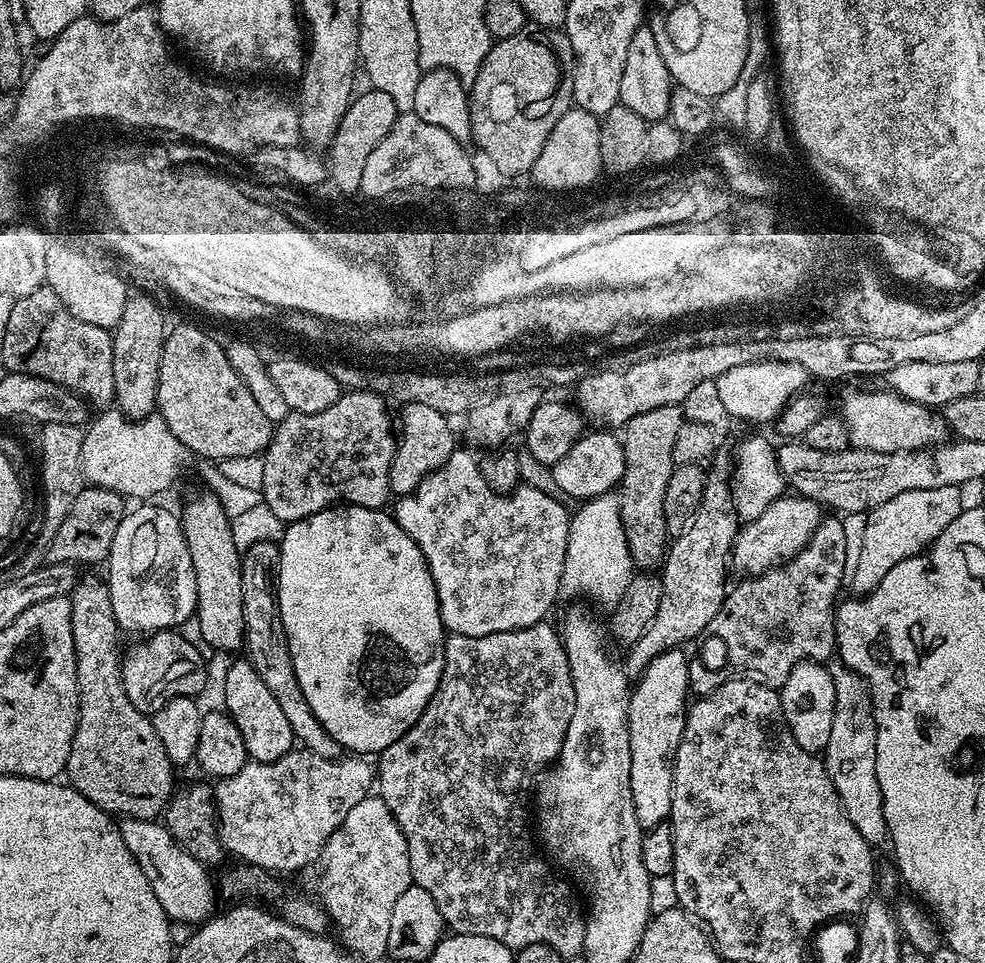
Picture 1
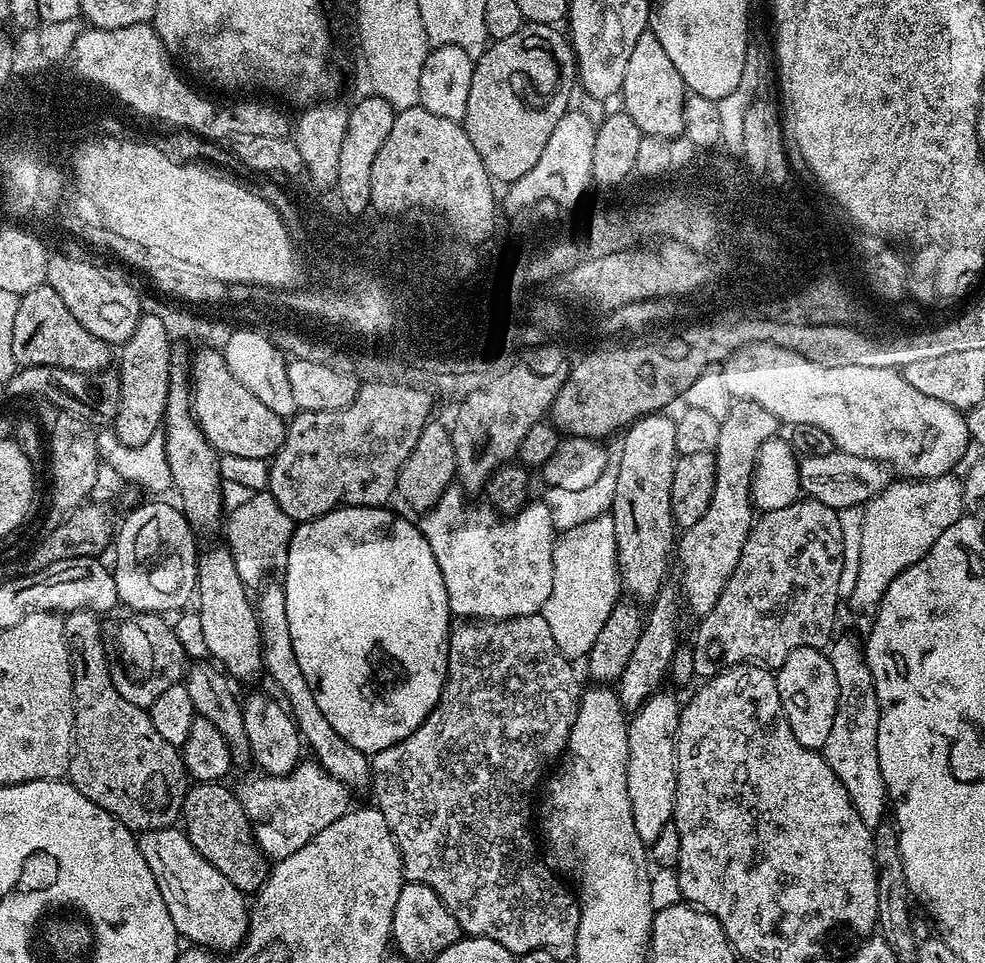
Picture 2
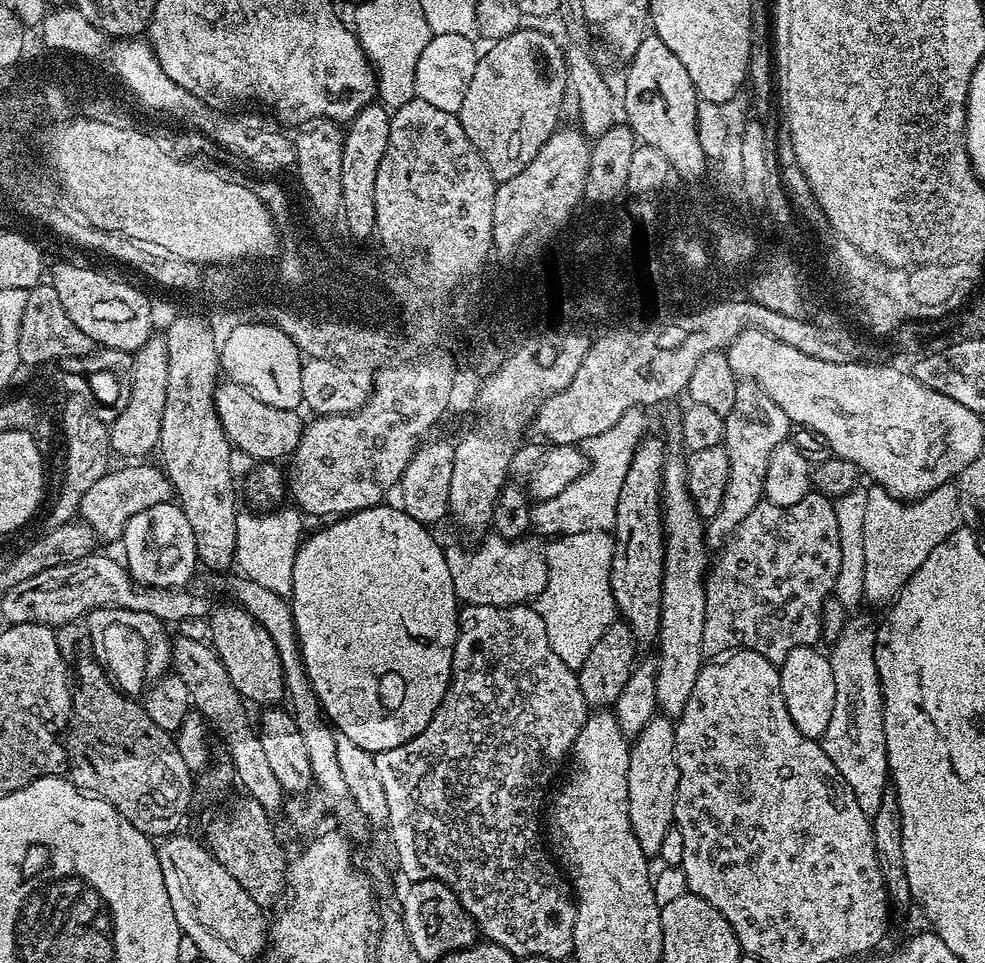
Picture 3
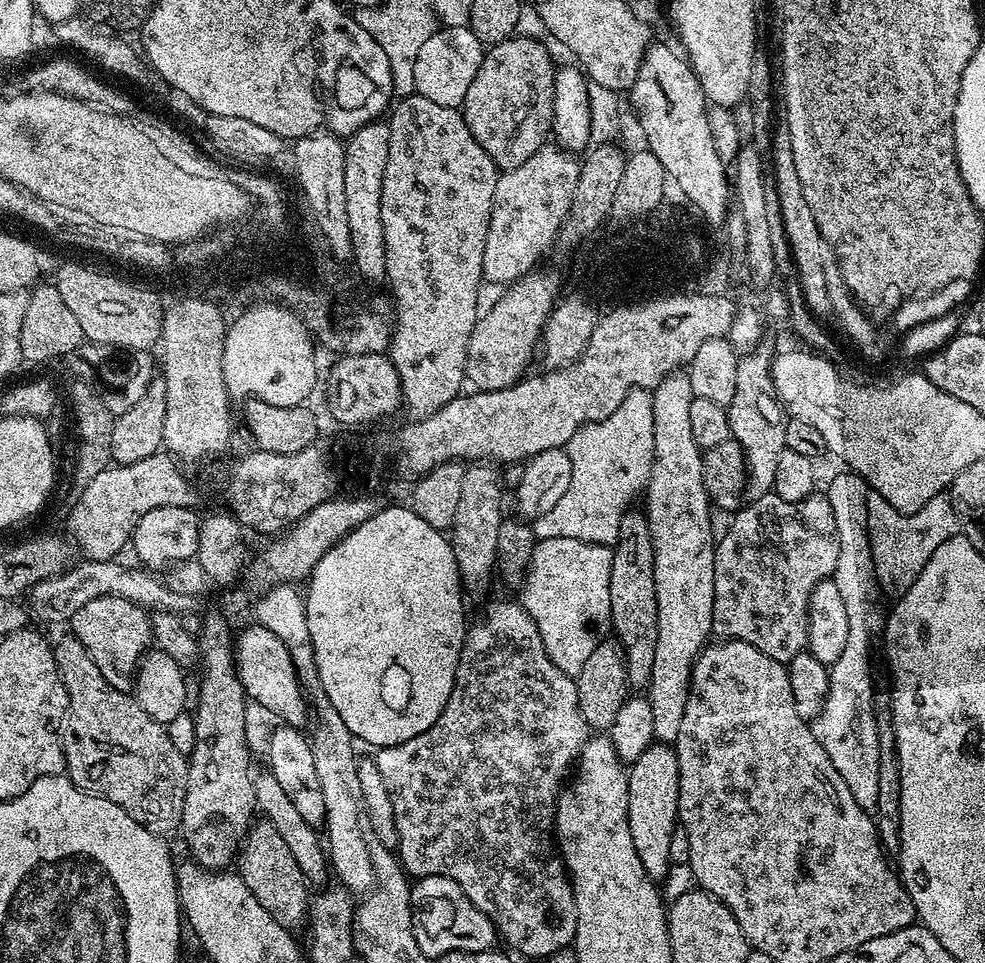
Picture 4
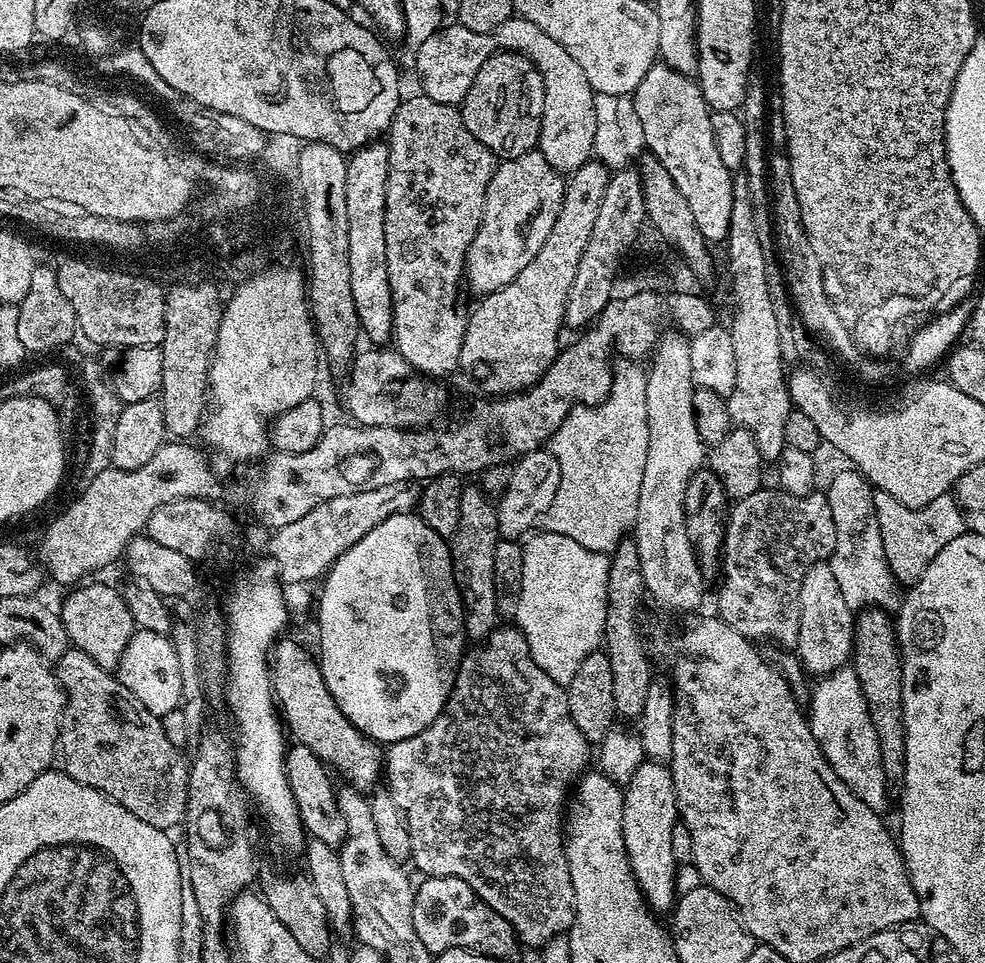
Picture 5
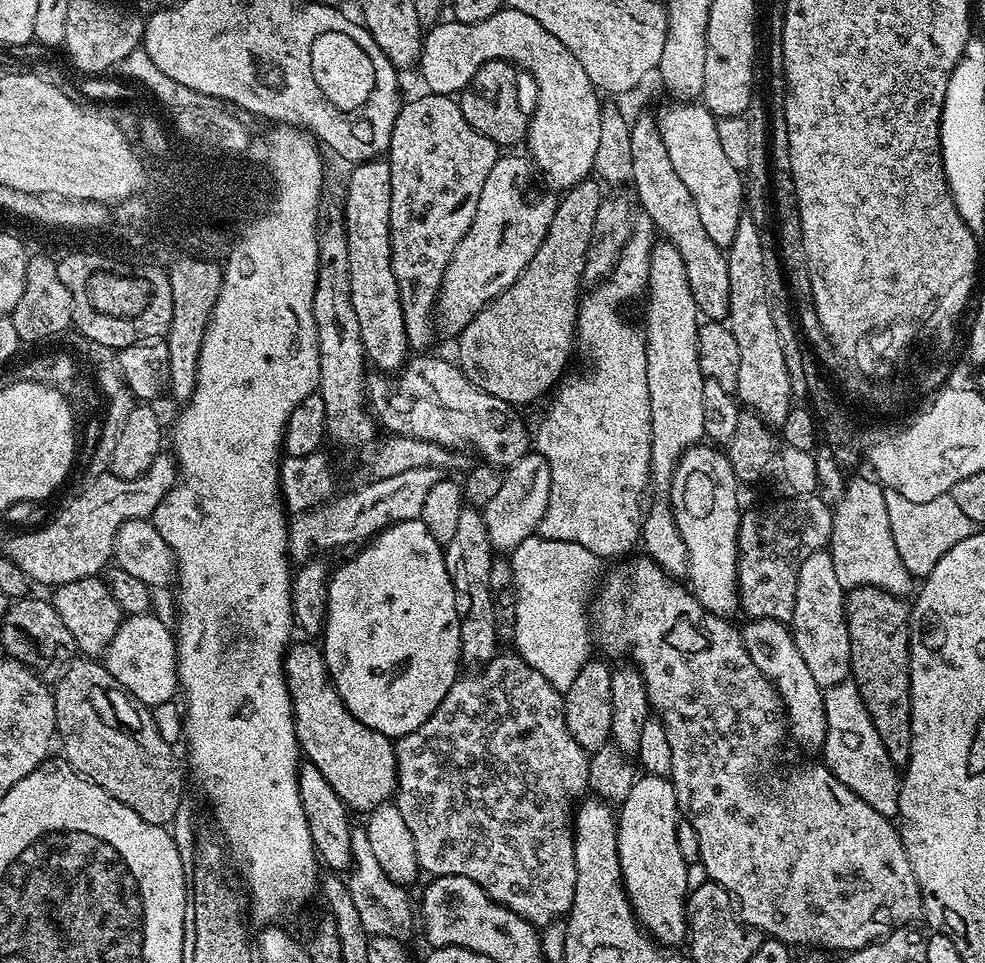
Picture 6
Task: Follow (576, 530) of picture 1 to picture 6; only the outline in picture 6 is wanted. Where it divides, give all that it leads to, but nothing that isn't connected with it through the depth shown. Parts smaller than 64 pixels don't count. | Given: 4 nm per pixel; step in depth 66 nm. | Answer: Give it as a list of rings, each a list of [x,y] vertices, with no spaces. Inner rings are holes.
[[[533,534],[513,548],[510,553],[514,586],[516,587],[516,635],[514,637],[515,651],[558,694],[570,690],[574,678],[578,678],[578,670],[590,659],[594,648],[594,636],[590,631],[590,601],[594,596],[594,589],[601,579],[601,557],[592,553],[587,543],[579,544],[576,540],[551,540],[548,534]]]

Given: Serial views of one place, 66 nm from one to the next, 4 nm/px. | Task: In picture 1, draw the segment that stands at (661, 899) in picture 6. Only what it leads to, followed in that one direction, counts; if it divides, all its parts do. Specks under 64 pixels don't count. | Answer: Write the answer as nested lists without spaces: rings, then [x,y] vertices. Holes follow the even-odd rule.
[[[673,650],[658,654],[658,658],[654,658],[635,681],[628,698],[630,794],[634,798],[634,814],[638,814],[640,827],[645,830],[665,823],[670,817],[674,782],[672,767],[684,733],[684,699],[690,696],[689,657],[682,653]]]

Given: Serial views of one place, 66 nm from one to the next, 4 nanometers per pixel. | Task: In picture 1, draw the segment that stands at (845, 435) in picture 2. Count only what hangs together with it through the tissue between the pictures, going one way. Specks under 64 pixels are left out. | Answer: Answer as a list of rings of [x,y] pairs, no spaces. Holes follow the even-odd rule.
[[[776,360],[756,361],[750,365],[734,366],[732,370],[715,379],[722,406],[726,406],[729,417],[740,420],[757,420],[764,424],[775,421],[780,411],[793,396],[805,391],[804,383],[809,383],[808,371],[802,366]],[[852,392],[844,400],[842,419],[848,427],[851,447],[875,452],[919,452],[947,441],[950,433],[943,415],[918,402],[902,399],[896,392]]]

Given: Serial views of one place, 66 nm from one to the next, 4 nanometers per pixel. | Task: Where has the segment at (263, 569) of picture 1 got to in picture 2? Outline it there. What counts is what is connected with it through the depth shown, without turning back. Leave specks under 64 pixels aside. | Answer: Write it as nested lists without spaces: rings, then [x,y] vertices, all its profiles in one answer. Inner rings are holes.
[[[279,583],[266,587],[259,589],[260,601],[257,599],[254,604],[256,620],[260,624],[260,641],[264,644],[264,672],[272,675],[273,682],[280,687],[279,695],[286,701],[286,707],[296,721],[296,729],[300,732],[303,743],[312,747],[311,755],[318,763],[334,778],[348,785],[349,789],[367,789],[372,778],[369,757],[362,750],[350,746],[350,742],[346,742],[346,738],[342,738],[342,734],[338,734],[338,730],[334,730],[334,726],[326,722],[326,714],[318,710],[312,687],[308,685],[298,666],[294,642],[290,642],[290,622],[286,622],[286,598],[283,587]]]

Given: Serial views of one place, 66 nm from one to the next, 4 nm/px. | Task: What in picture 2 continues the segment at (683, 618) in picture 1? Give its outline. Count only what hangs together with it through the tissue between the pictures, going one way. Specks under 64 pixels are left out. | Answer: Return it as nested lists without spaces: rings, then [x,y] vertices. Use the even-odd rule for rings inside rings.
[[[753,400],[733,403],[730,414],[726,414],[720,424],[721,433],[714,451],[716,481],[713,496],[702,518],[683,529],[674,552],[675,559],[680,559],[680,568],[684,571],[684,577],[680,580],[684,600],[700,618],[712,611],[714,602],[718,602],[718,594],[722,594],[730,574],[734,574],[734,566],[738,566],[742,546],[754,523],[752,475],[756,469],[756,459],[766,441],[778,432],[776,416]],[[661,592],[651,603],[644,621],[642,638],[638,638],[638,646],[634,646],[634,654],[630,654],[630,662],[626,662],[626,670],[622,670],[620,675],[615,693],[625,713],[635,713],[655,692],[661,691],[663,684],[660,683],[663,682],[664,676],[666,680],[666,675],[672,667],[672,659],[678,651],[676,643],[680,640],[680,620],[676,617],[676,604],[672,601],[670,592]]]

